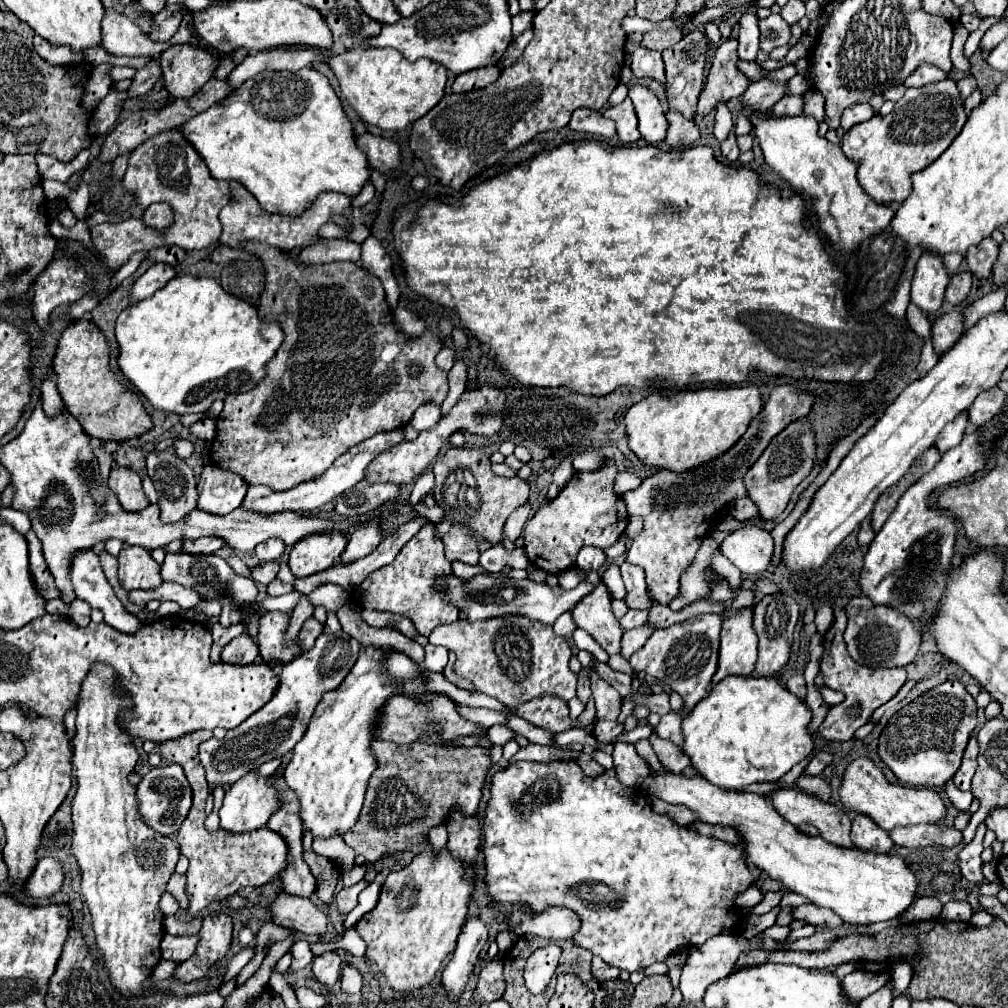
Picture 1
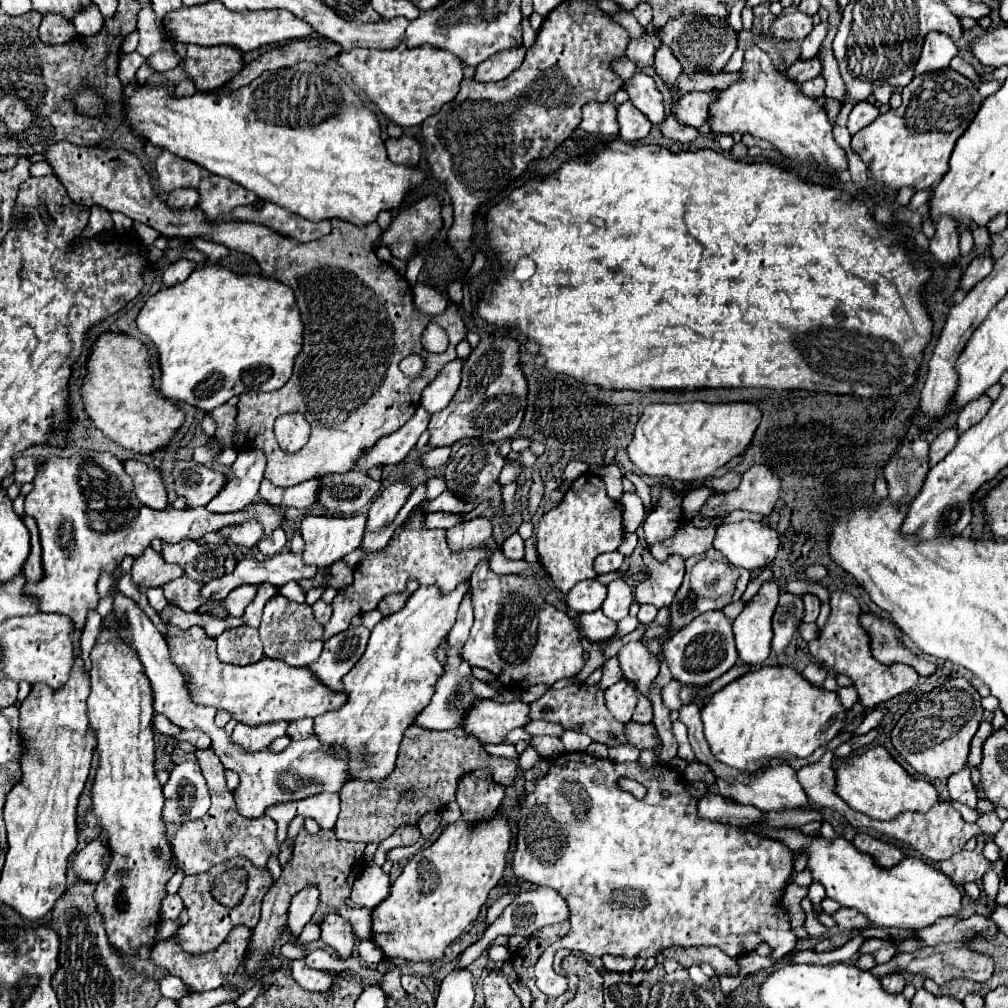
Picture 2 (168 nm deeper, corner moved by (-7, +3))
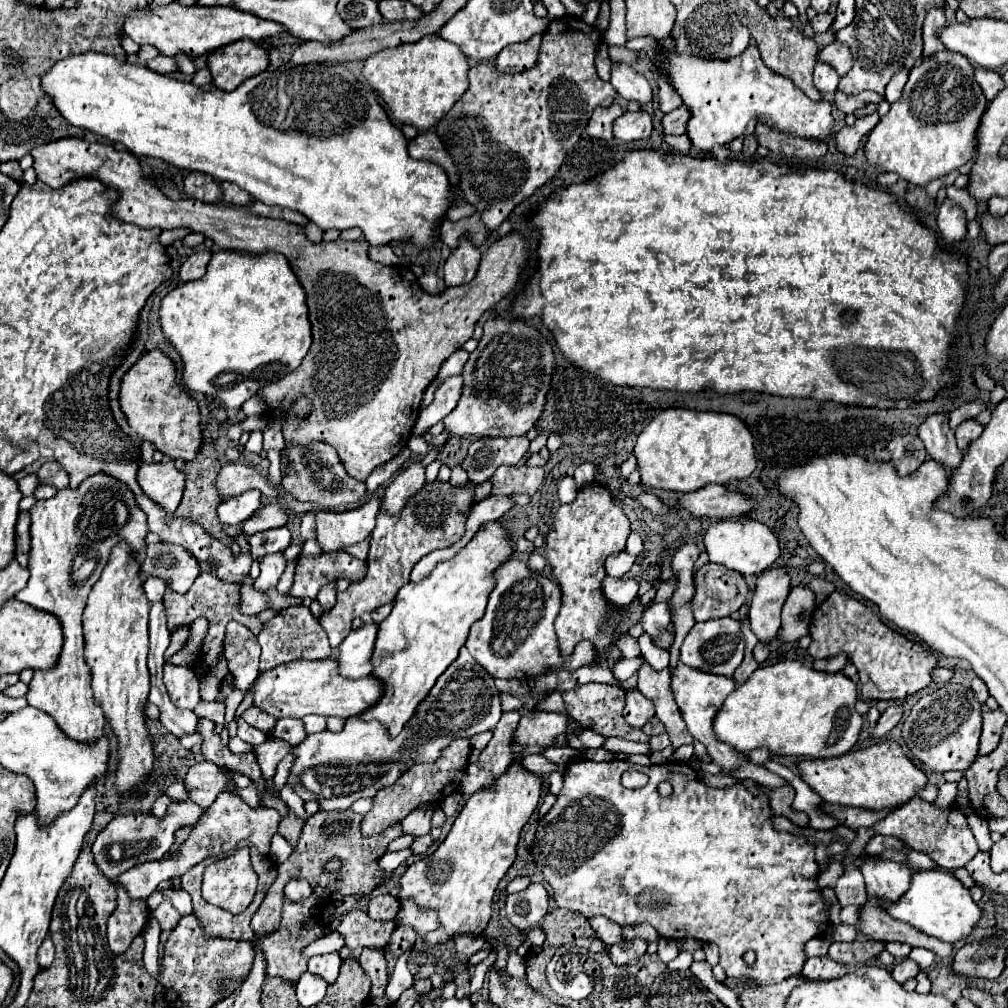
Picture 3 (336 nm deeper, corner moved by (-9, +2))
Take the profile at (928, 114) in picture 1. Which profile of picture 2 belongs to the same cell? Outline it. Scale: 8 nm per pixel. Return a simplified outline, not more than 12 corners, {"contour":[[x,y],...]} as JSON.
{"contour":[[952,67],[852,137],[876,181],[922,191],[946,175],[982,97]]}

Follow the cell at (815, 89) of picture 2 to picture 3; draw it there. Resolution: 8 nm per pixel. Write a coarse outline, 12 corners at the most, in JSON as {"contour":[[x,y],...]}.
{"contour":[[816,64],[814,86],[826,94],[838,88],[840,76],[828,64]]}

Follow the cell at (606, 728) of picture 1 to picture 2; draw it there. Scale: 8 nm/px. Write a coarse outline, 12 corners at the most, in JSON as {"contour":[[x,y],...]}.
{"contour":[[626,725],[630,745],[654,749],[660,743],[654,725]]}

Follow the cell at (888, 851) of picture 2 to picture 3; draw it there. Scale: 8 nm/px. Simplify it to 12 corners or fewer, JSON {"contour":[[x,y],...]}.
{"contour":[[864,854],[860,872],[870,898],[896,900],[910,888],[902,862]]}

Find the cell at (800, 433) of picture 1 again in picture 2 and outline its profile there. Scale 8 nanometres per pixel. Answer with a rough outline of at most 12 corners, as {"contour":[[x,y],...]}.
{"contour":[[754,465],[740,485],[714,493],[704,517],[744,509],[770,515],[778,501],[778,475]]}

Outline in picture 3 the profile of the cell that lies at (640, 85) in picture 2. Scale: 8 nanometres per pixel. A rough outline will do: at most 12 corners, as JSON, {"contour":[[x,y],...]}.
{"contour":[[626,64],[612,66],[610,84],[626,100],[652,102],[648,80]]}

